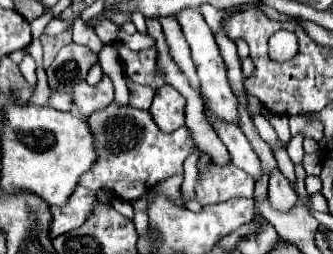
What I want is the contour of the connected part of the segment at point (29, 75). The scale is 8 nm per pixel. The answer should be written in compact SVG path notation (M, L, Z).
M25 56L25 60L19 64L19 68L21 68L21 74L27 78L29 84L35 84L37 82L37 64L31 56Z

